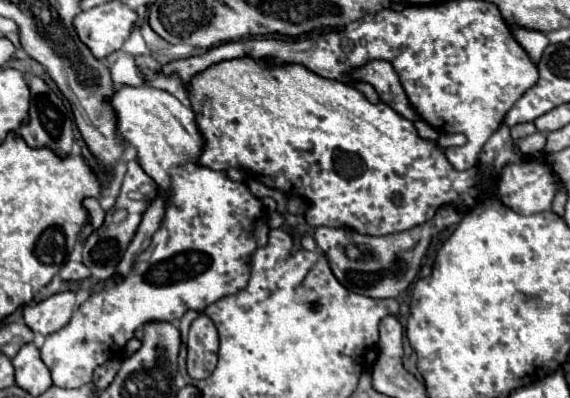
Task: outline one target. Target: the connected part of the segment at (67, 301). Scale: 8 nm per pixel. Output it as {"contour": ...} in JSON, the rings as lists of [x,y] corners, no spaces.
{"contour":[[[59,292],[39,304],[25,306],[23,318],[25,318],[25,324],[33,332],[47,336],[69,324],[75,306],[77,306],[77,302],[75,302],[73,292]]]}

